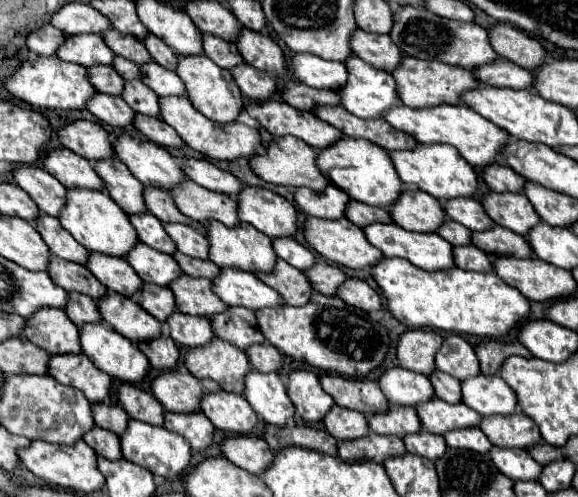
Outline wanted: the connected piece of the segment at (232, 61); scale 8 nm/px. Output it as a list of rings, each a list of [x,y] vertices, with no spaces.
[[[203,33],[203,51],[213,63],[217,63],[223,69],[231,69],[235,65],[245,63],[243,57],[237,53],[237,47],[229,41],[217,37],[217,35],[205,35]]]

